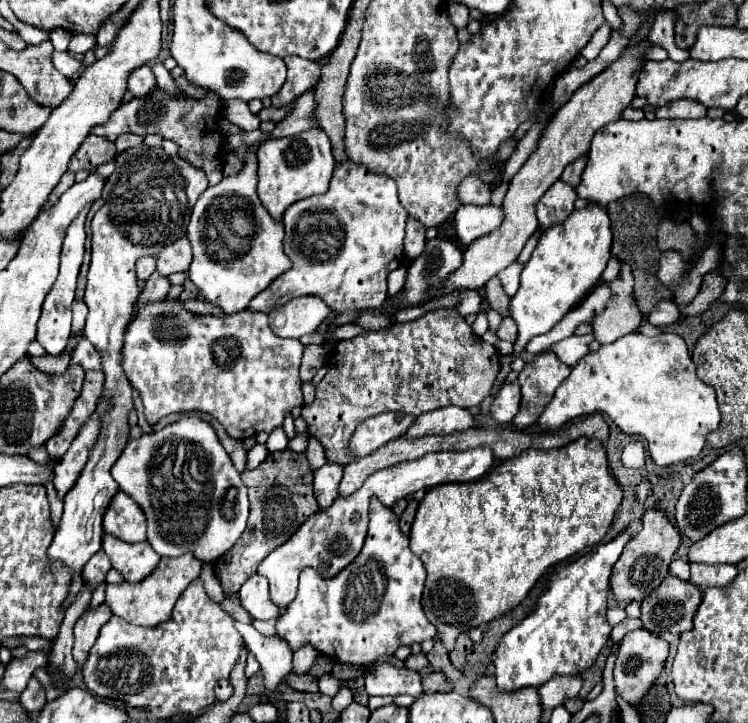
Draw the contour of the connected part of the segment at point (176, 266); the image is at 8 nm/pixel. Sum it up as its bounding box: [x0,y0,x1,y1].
[157,237,191,277]

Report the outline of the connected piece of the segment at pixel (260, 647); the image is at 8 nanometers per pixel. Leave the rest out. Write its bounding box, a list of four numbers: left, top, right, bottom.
[234,621,293,691]

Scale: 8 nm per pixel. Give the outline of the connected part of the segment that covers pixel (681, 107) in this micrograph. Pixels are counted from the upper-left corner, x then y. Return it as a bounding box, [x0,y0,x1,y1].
[655,99,707,119]

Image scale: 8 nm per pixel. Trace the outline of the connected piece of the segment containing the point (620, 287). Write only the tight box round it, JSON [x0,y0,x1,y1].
[593,263,643,343]

